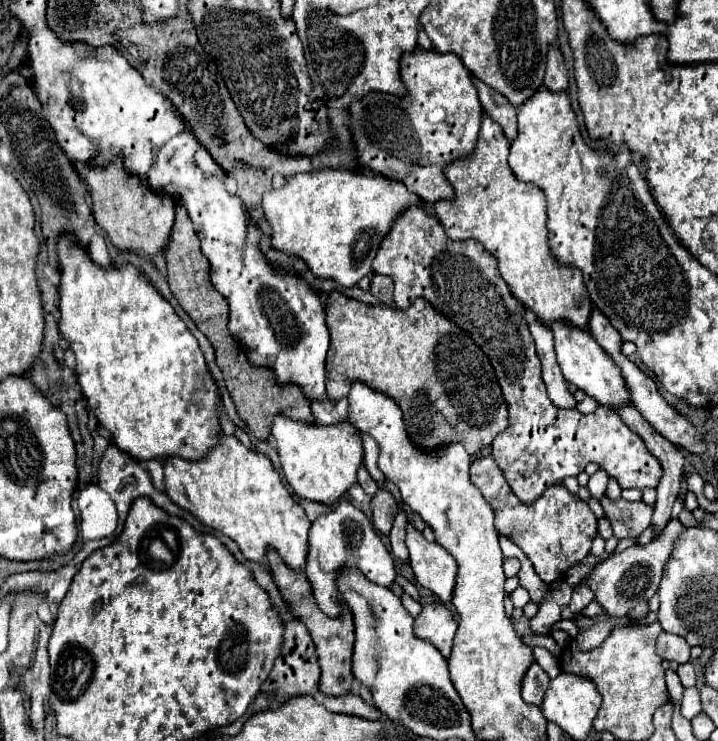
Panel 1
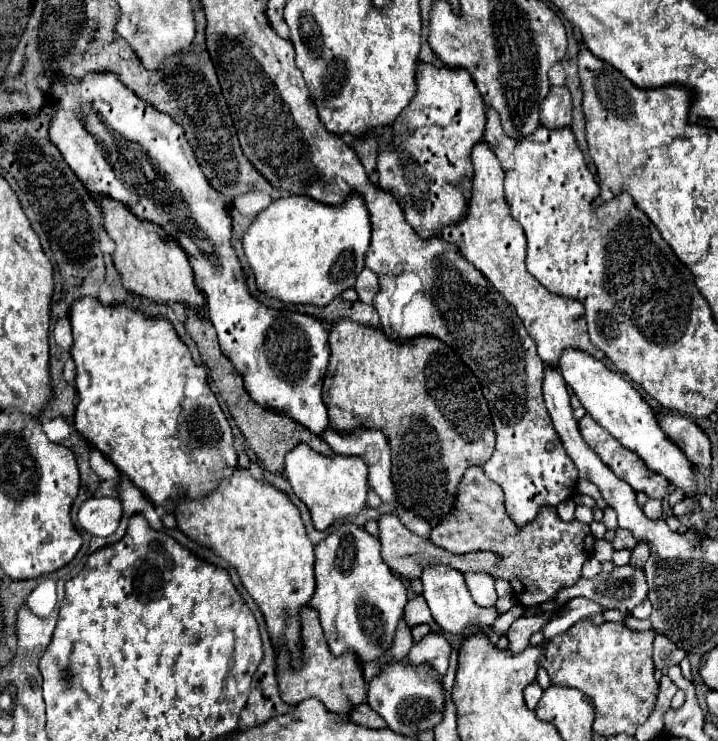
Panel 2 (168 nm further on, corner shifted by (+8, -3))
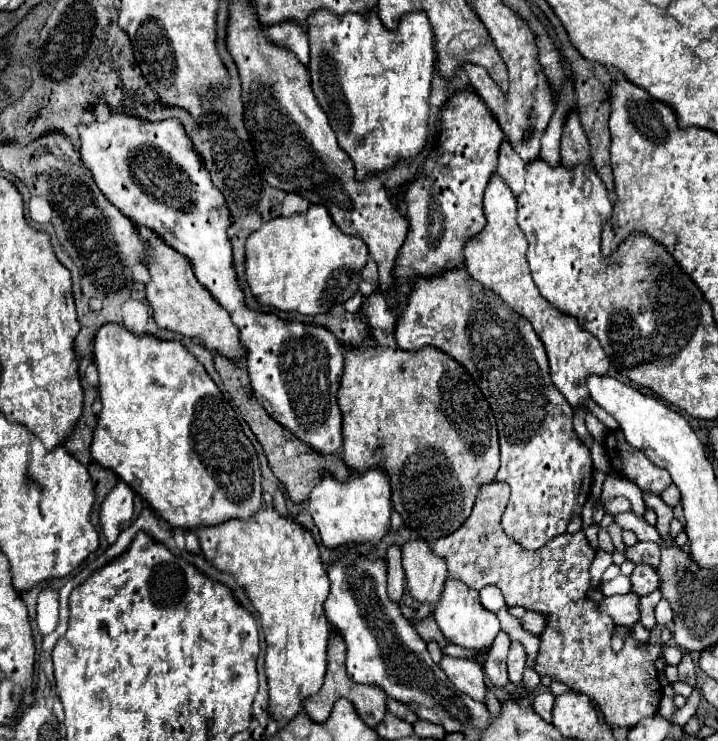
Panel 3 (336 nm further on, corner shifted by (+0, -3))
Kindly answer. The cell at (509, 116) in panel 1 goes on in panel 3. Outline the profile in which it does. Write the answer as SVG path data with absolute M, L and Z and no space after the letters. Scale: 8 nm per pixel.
M509 140L501 142L497 172L509 184L511 192L515 196L519 196L521 188L525 186L525 164L523 164L521 156L517 156L517 152L513 152L513 146L509 144Z

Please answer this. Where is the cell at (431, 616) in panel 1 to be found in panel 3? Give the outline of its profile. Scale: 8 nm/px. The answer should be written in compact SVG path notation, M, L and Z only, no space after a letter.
M443 654L439 668L447 674L447 678L455 684L457 690L471 696L473 700L479 700L479 702L485 700L485 690L487 690L485 676L477 662L465 660L465 658L451 658Z

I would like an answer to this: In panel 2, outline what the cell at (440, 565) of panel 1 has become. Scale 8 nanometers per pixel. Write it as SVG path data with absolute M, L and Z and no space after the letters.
M447 566L425 568L421 582L423 582L423 598L427 600L427 604L431 608L431 616L445 632L467 638L475 632L489 630L489 626L497 620L495 608L481 608L473 602L469 590L467 590L465 578L459 570L453 570L453 568L447 568Z

